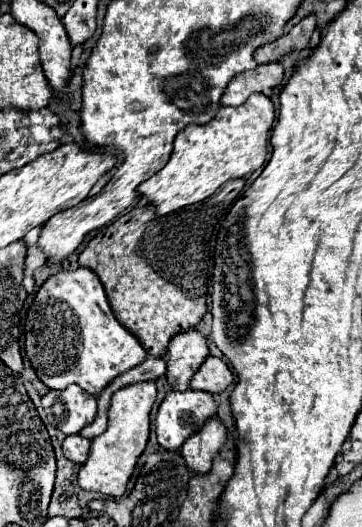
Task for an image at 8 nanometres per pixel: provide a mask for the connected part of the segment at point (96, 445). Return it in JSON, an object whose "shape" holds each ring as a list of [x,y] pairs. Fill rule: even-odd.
{"shape":[[[152,381],[128,385],[112,395],[112,405],[108,411],[108,429],[92,439],[88,461],[80,467],[78,473],[78,485],[82,489],[100,491],[114,499],[126,493],[126,485],[150,437],[150,411],[154,401],[156,401],[156,385]]]}

